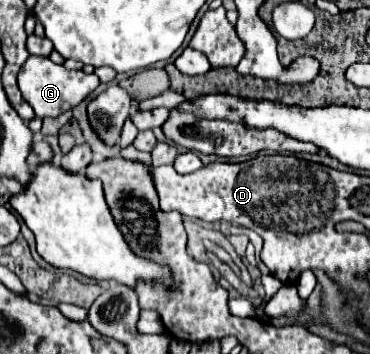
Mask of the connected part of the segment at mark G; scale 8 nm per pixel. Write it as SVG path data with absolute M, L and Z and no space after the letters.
M30 56L18 72L18 86L24 100L34 108L38 118L56 118L66 110L78 106L90 92L100 84L96 74L86 74L84 70L66 70L62 64L54 64L44 56Z

